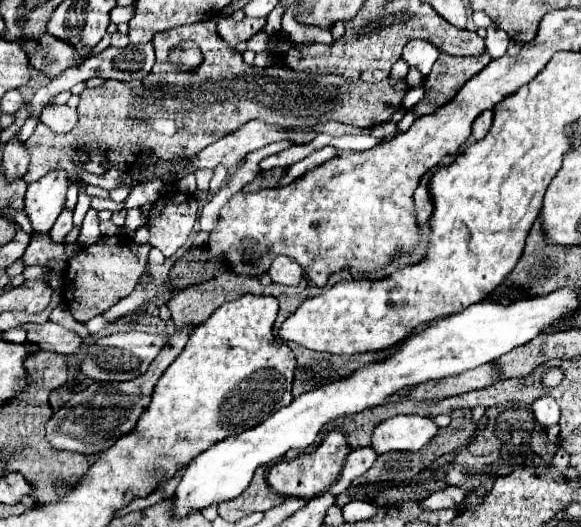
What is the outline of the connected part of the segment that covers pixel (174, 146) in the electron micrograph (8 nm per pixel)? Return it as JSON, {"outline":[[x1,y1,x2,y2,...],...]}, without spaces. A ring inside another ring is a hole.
{"outline":[[206,20,206,22,196,22,196,24,190,24,190,26,178,26,178,28,172,28,172,30,166,30,164,34,156,34,154,36,154,40,152,40,152,44,154,44,154,48,156,48,156,64,154,64,154,68,142,78,142,80,132,80,132,82,120,82,120,80,106,80,102,86,98,86,98,88,86,88,82,94,80,94,80,104,78,104,78,122,76,122,76,126,74,126,74,130,70,130,68,134,54,134,48,126,44,126,44,124,38,124,36,126,36,130,34,130,34,134,26,140,26,144,28,144,28,148,30,148,30,156,32,156,32,160,30,160,30,166,28,166,28,172,26,172,26,182,34,182,34,180,38,180,38,178,42,178,46,172,52,172,52,170,58,170,58,168,64,168,66,172,68,172,68,178,70,180,74,180,74,178,78,178,78,174,76,174,76,164,78,162,82,162,82,156,84,156,84,168,88,170,88,172,92,172,92,174,104,174,106,170,110,170,110,166,114,166,114,162,118,162,122,168,126,168,126,166,130,166,142,152,144,154,154,154,154,156,158,156,158,158,164,158,164,160,170,160,170,158,174,158,174,156,192,156,192,154,196,154,196,152,200,152,202,148,206,148,208,144,212,144,212,142,216,142,216,140,220,140,222,136,226,136,226,134,230,134,230,132,234,132,234,130,238,130,240,126,244,126,246,122,250,122,250,120,262,120,262,122,266,122,266,124,276,124,276,126,282,126,282,128,312,128,312,126,316,126,316,124,324,124,324,122,328,122,328,120,338,120,338,122,346,122,346,124,354,124,354,126,358,126,358,128,370,128,370,126,374,126,374,124,380,124,380,122,388,122,390,118,392,118,392,114,394,112,398,112,400,108,402,108,402,100,404,100,404,94,406,94,406,90,410,90,410,86,408,86,408,80,406,78,400,78,400,80,394,80,394,78,386,78,386,80,382,80,382,82,378,82,378,84,346,84,346,78,344,76,340,76,340,74,314,74,314,72,284,72,284,76,282,78,274,78,272,74,268,74,264,68,258,68,258,66,248,66,244,60,242,60,242,56,240,56,240,52,236,52,234,48,230,48,226,42,222,42,220,40,220,36,216,34,216,26,214,26,214,20],[182,42,194,42,194,44,198,44,198,48,200,48,200,52,202,52,202,64,196,68,196,70,192,70,192,72,182,72,182,70,178,70,178,68,172,68,172,66,176,66,176,64,172,64,170,60,168,60,168,56,170,56,170,50,172,48,176,48,178,44,182,44]]}

